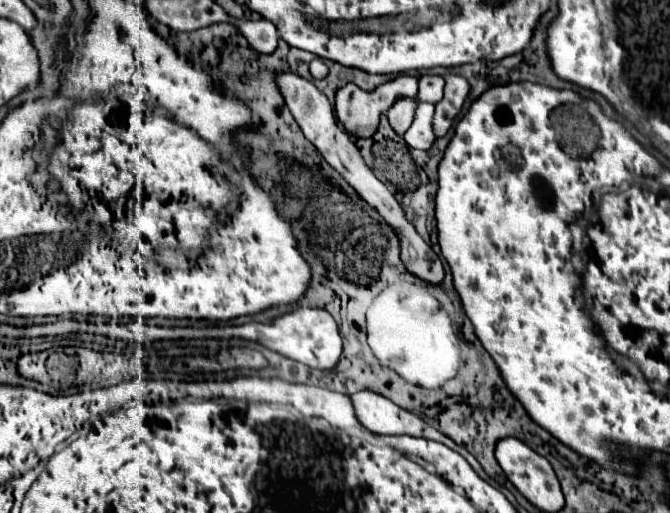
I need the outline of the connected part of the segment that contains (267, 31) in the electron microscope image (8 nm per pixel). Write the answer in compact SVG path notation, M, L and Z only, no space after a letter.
M260 19L260 21L240 21L238 23L242 35L248 39L248 43L260 51L260 53L272 53L278 45L278 31L276 27L266 21L266 19Z

